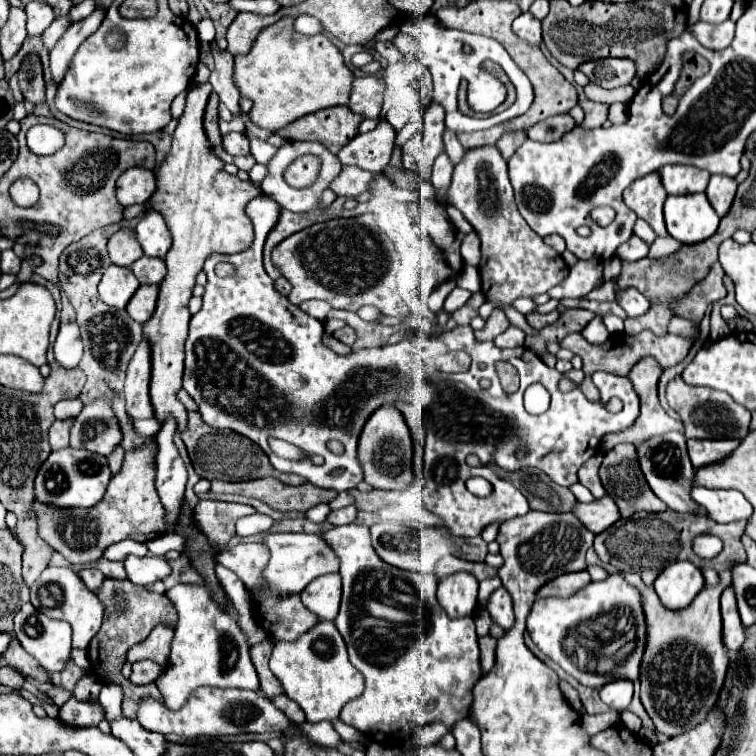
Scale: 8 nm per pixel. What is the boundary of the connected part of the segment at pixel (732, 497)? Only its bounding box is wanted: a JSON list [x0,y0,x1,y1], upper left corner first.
[693,487,753,523]

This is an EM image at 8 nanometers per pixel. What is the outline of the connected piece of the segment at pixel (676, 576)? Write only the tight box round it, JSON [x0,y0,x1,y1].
[655,561,703,611]

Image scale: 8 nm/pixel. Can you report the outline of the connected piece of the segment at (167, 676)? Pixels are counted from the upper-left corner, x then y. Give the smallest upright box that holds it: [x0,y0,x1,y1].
[157,585,259,711]

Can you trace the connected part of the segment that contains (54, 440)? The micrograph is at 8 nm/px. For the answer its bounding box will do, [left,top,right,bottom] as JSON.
[49,419,73,451]

